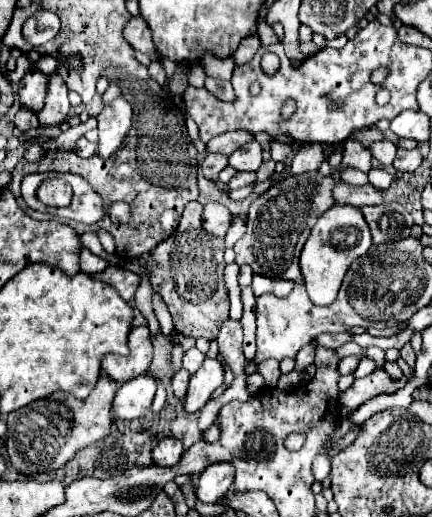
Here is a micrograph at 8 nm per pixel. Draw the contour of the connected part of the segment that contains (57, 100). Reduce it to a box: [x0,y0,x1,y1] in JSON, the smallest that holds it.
[38,72,70,124]

